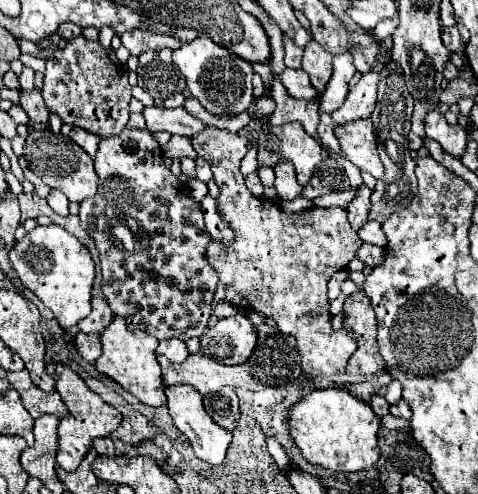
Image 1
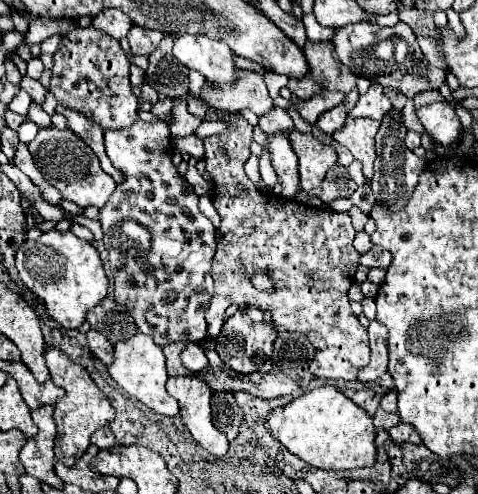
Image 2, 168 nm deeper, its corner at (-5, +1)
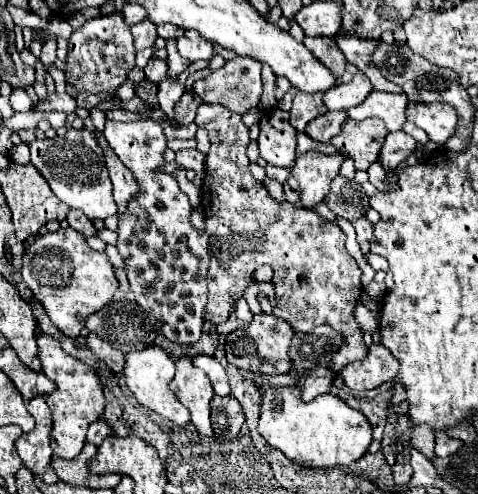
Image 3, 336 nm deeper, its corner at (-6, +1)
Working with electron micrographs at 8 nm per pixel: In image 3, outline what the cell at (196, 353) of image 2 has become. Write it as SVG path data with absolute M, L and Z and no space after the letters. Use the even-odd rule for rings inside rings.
M195 356L193 358L193 364L197 368L201 368L209 376L209 380L211 380L217 396L231 396L229 376L227 376L225 368L213 356Z

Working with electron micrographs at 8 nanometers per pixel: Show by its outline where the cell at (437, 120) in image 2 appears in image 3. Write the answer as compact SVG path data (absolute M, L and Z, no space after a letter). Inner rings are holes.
M433 102L433 104L409 104L407 106L407 120L417 124L421 130L427 132L427 136L437 142L445 144L457 124L457 112L449 104Z

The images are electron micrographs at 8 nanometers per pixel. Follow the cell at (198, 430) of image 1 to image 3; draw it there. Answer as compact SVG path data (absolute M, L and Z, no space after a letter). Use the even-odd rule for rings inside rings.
M183 356L175 362L175 378L171 380L169 388L181 400L181 404L189 408L191 422L199 430L199 434L211 438L213 430L209 422L209 404L215 392L211 388L211 382L207 380L207 374L199 372L199 368L191 364L189 356Z

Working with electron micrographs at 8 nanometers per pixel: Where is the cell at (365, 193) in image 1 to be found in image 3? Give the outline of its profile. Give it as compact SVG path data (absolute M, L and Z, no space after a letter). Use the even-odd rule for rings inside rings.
M359 218L353 222L355 230L357 230L357 242L361 246L361 250L367 254L369 252L369 240L373 236L373 224L367 218Z

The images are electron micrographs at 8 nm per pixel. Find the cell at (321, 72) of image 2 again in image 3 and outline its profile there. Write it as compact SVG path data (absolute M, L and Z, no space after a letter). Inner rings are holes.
M317 36L317 38L305 38L305 46L309 48L309 52L321 62L325 64L337 78L341 78L341 74L345 72L345 56L343 52L339 52L337 44L333 38L327 36Z

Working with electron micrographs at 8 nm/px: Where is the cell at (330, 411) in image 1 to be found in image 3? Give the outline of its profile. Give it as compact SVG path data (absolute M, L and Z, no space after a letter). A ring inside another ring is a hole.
M259 388L261 412L257 432L273 446L283 452L289 460L305 468L327 468L337 464L351 464L359 460L371 444L371 426L367 418L347 406L335 394L317 396L313 402L303 402L299 388Z

